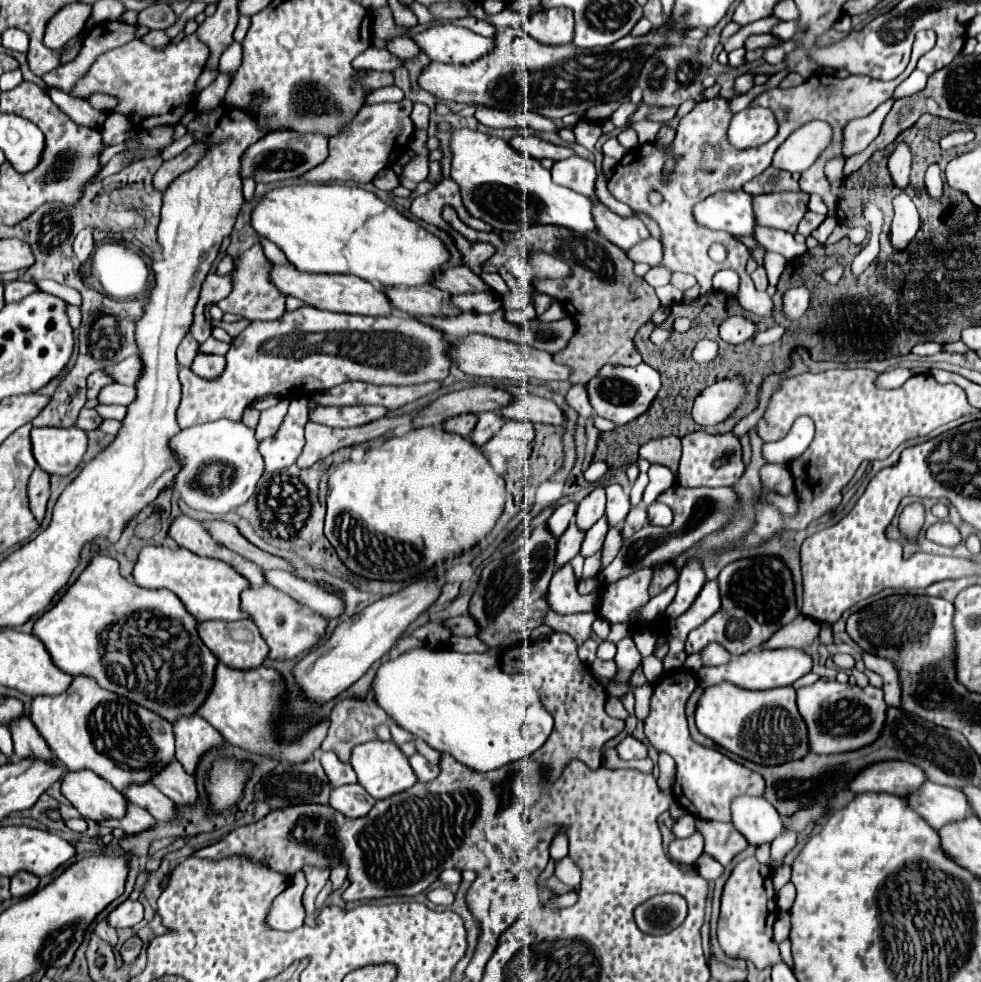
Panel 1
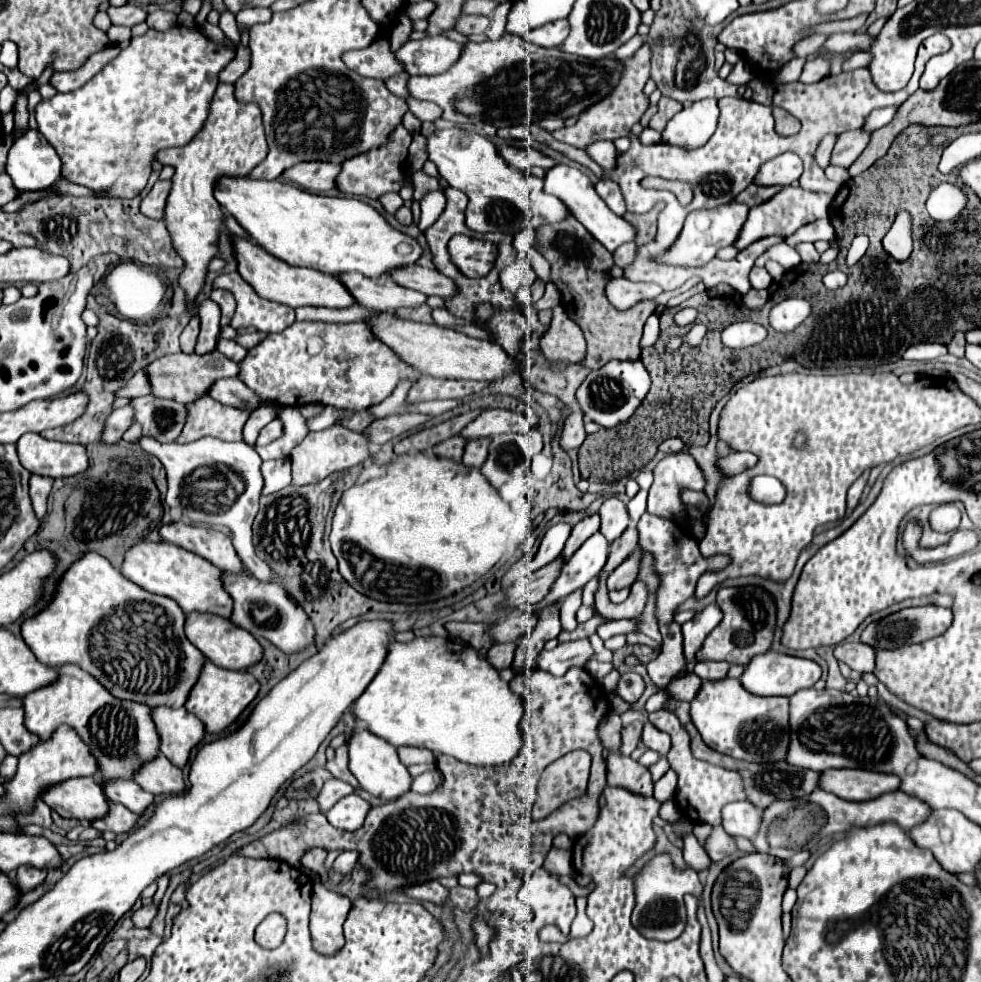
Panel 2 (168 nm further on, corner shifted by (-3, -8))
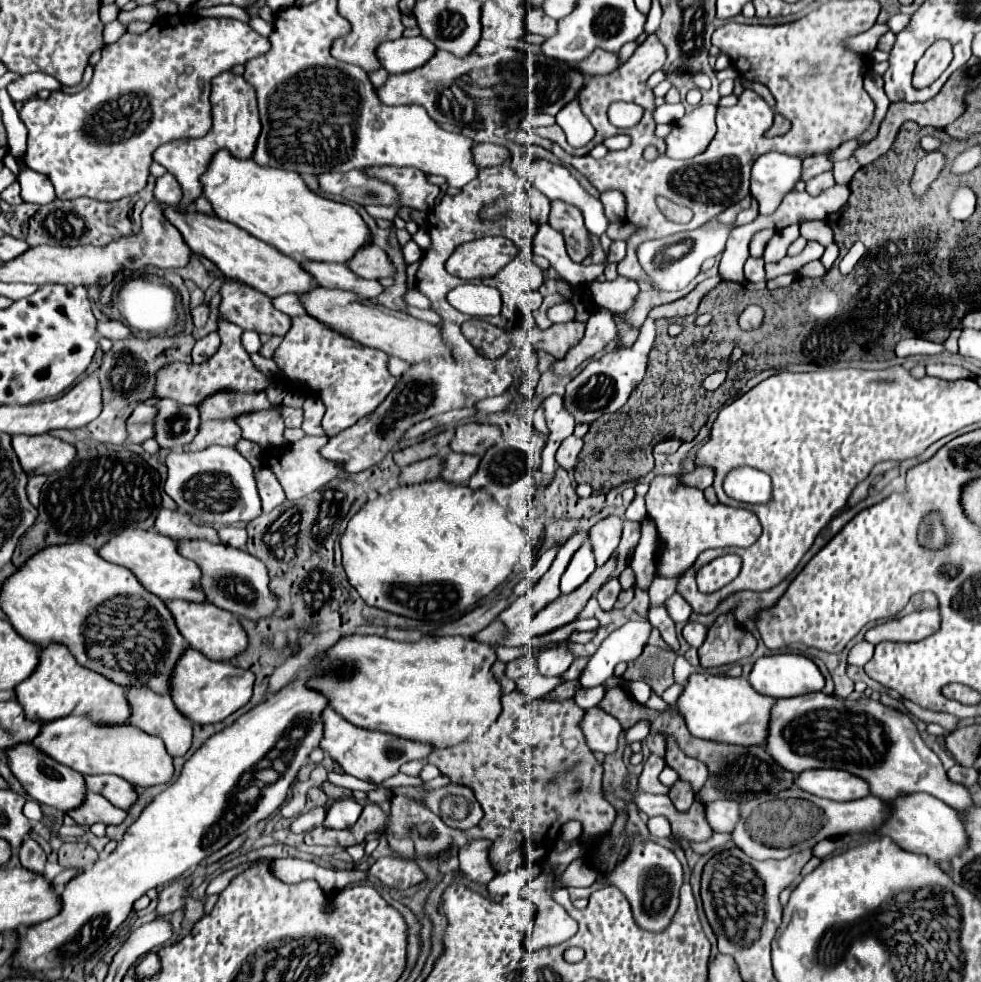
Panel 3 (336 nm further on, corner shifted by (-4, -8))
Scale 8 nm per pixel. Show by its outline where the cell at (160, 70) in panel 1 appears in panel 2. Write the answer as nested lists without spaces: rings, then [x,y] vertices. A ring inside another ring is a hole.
[[[173,25],[167,31],[149,29],[145,35],[132,37],[129,47],[109,61],[89,83],[71,93],[57,93],[35,107],[37,129],[61,159],[61,177],[91,189],[95,197],[137,197],[151,175],[153,155],[165,147],[187,145],[203,129],[219,71],[233,57],[235,51],[231,47],[209,41],[199,27]]]

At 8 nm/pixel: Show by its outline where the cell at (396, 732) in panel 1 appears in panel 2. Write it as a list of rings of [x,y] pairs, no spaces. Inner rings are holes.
[[[397,747],[399,759],[405,767],[417,765],[417,763],[433,763],[435,757],[431,751],[423,751],[421,747]]]

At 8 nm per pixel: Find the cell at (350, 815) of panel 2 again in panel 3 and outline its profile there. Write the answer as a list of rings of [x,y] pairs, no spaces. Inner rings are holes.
[[[352,797],[338,799],[330,805],[328,815],[324,819],[324,827],[328,827],[328,829],[352,827],[352,823],[356,823],[356,819],[360,817],[360,811],[362,811],[362,805],[356,803]]]

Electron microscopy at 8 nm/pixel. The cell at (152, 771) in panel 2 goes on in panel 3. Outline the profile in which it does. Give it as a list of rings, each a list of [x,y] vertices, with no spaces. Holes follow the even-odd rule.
[[[64,717],[42,727],[40,735],[32,741],[34,747],[44,751],[44,755],[56,759],[58,763],[76,769],[82,775],[112,773],[136,787],[154,787],[170,783],[174,775],[172,757],[168,755],[162,739],[140,731],[134,725],[112,725],[104,727],[92,723],[88,717]]]

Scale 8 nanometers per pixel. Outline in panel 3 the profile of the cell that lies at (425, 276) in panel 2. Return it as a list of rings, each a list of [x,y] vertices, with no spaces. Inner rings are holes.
[[[366,245],[362,251],[356,253],[356,257],[348,263],[348,267],[364,277],[364,279],[384,279],[384,277],[394,277],[396,267],[386,255],[384,249],[378,245]]]

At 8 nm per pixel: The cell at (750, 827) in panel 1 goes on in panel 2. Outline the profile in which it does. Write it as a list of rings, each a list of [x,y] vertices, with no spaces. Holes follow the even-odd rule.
[[[747,801],[727,803],[721,811],[721,825],[729,835],[743,835],[751,839],[761,827],[761,811],[751,807]]]

